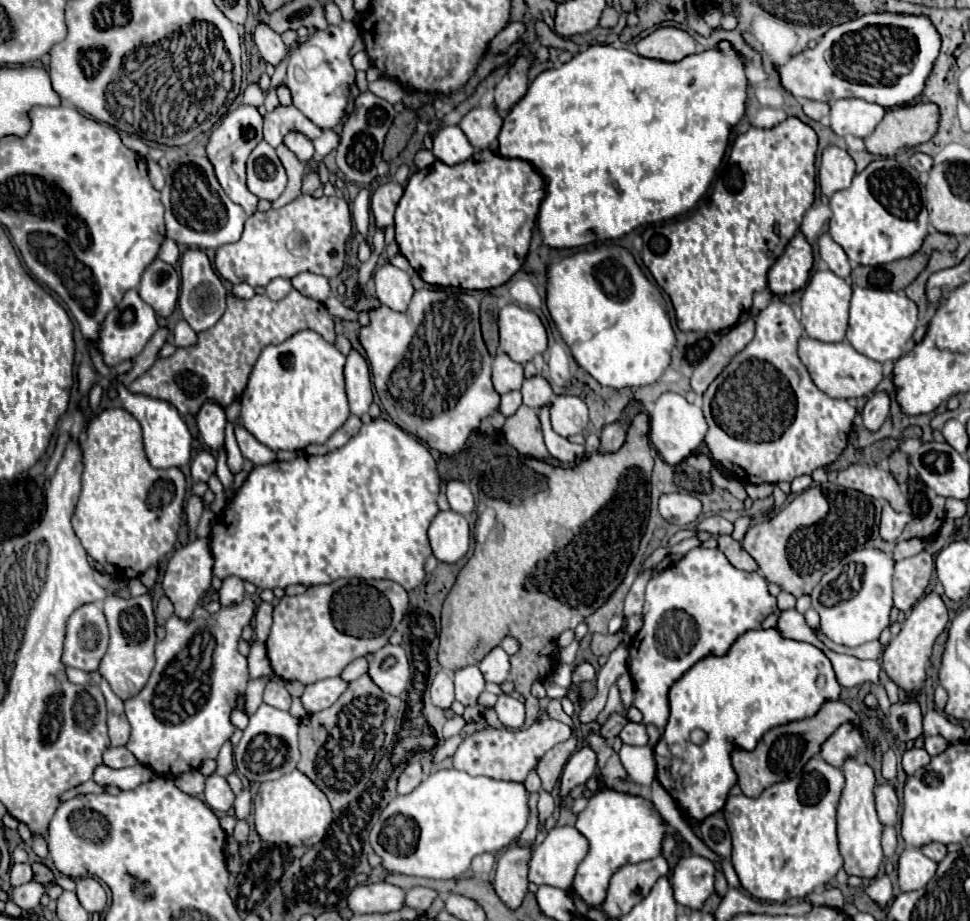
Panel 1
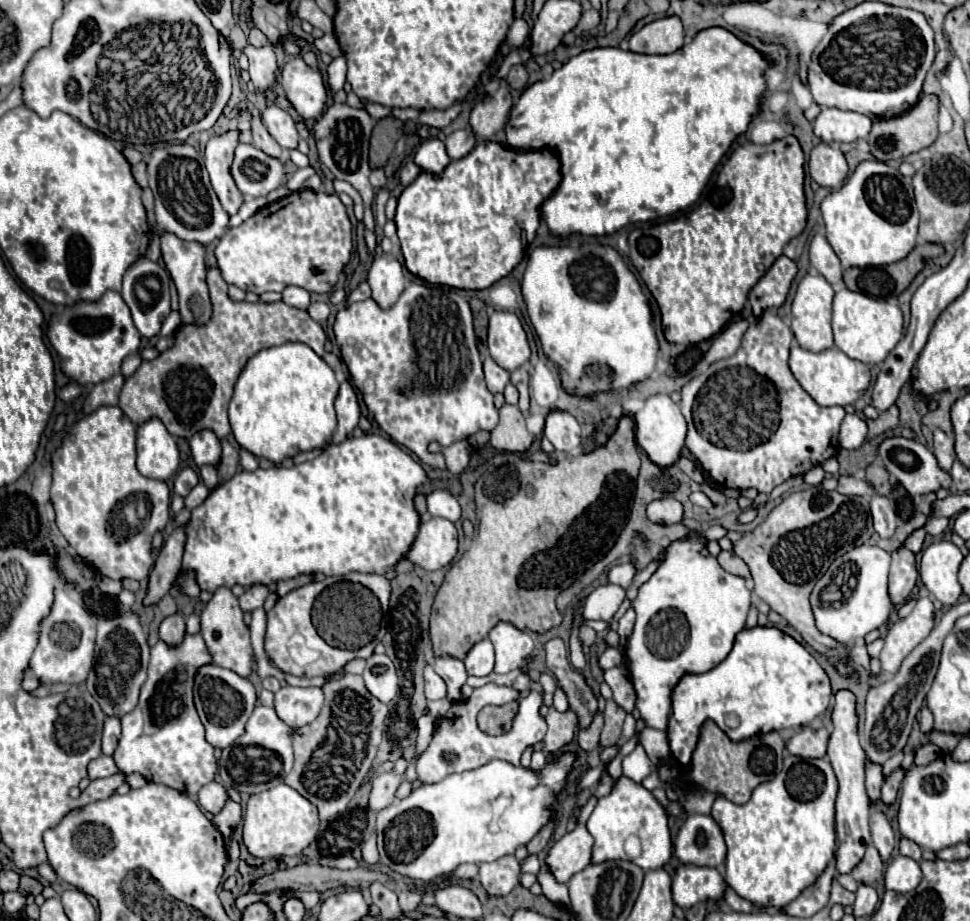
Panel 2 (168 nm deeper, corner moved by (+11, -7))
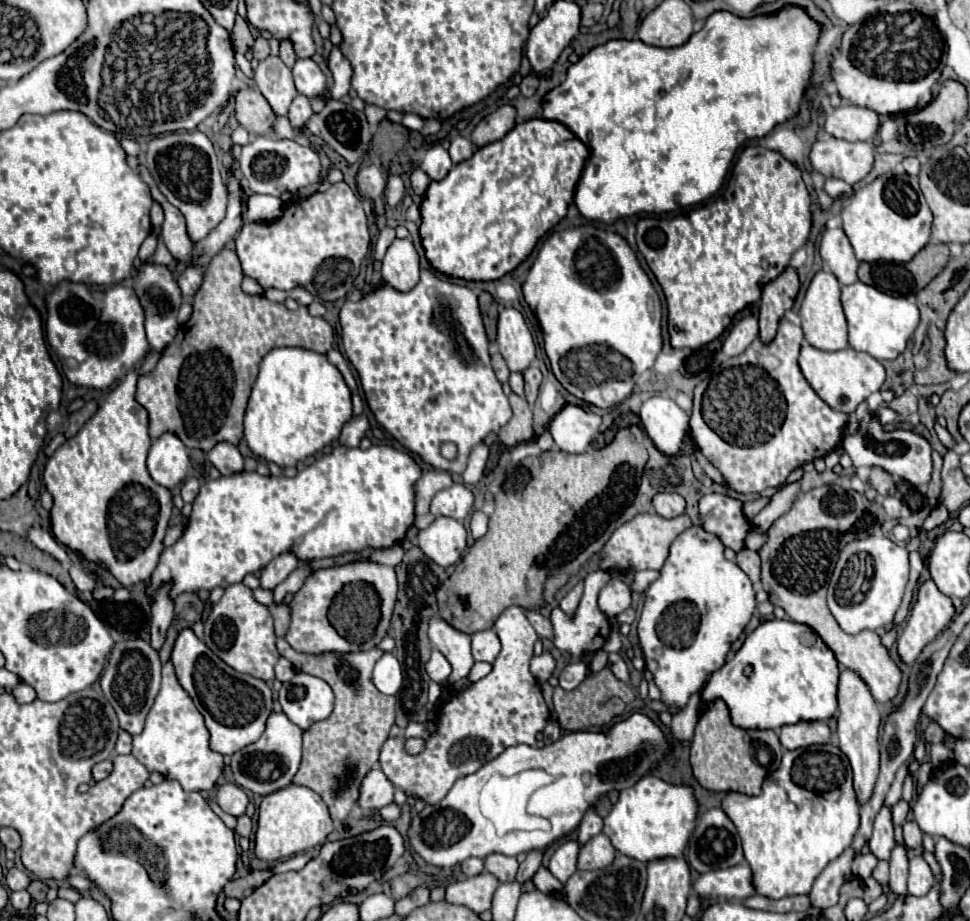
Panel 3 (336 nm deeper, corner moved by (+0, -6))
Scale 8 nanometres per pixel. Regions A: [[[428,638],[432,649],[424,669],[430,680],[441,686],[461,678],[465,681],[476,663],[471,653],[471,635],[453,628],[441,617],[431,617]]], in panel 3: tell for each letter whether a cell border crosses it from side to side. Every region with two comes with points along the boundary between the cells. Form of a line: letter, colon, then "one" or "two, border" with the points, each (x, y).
A: two, border (432, 648), (434, 647), (450, 665), (449, 681)

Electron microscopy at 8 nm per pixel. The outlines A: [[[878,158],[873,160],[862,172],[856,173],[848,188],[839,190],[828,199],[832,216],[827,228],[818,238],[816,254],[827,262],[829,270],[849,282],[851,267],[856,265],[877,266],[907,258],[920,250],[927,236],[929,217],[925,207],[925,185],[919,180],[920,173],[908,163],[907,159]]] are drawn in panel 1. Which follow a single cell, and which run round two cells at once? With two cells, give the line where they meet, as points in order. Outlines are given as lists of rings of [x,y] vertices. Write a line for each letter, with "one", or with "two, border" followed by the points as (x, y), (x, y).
A: two, border (826, 230), (840, 247), (853, 265)

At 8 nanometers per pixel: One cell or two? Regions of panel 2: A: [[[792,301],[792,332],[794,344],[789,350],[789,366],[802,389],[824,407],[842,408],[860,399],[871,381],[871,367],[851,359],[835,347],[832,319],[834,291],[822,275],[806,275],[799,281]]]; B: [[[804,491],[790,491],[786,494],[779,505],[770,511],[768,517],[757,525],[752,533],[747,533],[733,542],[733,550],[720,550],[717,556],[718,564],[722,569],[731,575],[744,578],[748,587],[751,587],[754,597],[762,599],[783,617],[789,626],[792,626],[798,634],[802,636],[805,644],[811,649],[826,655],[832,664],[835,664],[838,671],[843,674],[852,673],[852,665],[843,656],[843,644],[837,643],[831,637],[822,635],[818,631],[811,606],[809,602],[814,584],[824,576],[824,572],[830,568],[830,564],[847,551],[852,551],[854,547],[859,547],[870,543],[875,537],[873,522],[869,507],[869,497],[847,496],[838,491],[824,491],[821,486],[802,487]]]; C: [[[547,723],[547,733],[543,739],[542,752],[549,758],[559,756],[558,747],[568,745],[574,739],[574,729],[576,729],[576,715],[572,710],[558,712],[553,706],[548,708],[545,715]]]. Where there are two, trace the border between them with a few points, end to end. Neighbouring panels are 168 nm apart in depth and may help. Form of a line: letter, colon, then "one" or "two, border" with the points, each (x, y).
A: two, border (794, 343), (813, 351), (824, 350), (834, 346)
B: two, border (733, 550), (748, 567), (752, 580), (751, 587)
C: one

